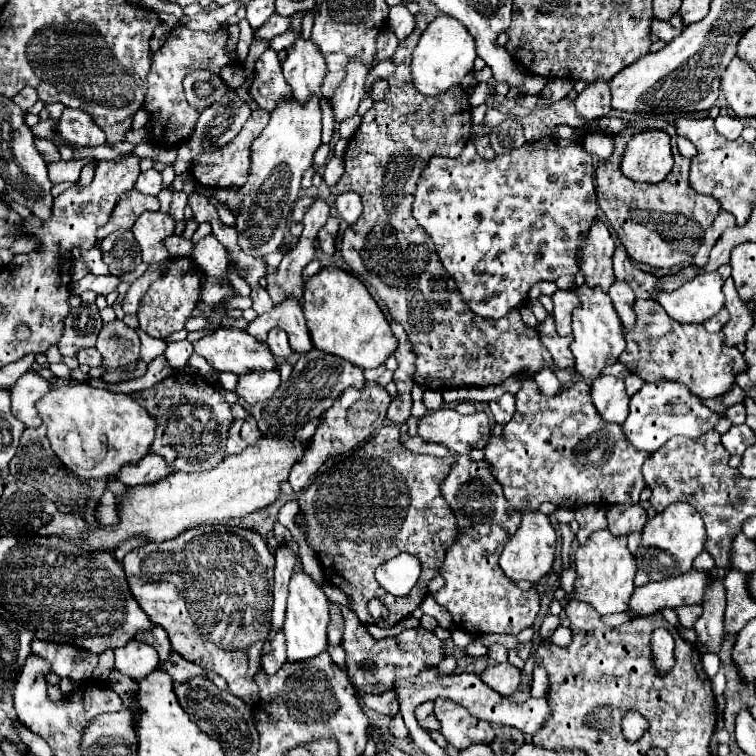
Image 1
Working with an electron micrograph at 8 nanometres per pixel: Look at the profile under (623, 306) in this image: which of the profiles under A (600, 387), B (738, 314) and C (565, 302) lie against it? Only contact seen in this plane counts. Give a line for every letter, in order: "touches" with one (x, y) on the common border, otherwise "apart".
A: apart
B: apart
C: apart

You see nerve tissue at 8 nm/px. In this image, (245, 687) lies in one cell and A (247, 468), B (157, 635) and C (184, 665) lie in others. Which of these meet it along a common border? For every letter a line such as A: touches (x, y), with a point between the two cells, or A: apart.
A: touches (179, 533)
B: touches (166, 633)
C: touches (188, 660)

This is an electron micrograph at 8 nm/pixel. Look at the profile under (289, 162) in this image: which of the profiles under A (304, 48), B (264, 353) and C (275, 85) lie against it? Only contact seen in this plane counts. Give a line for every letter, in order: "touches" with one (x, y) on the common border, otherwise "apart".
A: touches (304, 104)
B: apart
C: touches (279, 103)

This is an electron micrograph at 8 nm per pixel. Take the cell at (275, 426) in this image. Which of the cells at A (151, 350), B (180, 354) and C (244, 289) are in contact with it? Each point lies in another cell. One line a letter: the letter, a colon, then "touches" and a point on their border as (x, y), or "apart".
A: apart
B: apart
C: apart

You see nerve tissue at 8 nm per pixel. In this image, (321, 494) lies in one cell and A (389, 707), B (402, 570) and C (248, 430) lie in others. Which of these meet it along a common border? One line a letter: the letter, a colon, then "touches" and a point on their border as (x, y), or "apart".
A: apart
B: touches (391, 559)
C: apart

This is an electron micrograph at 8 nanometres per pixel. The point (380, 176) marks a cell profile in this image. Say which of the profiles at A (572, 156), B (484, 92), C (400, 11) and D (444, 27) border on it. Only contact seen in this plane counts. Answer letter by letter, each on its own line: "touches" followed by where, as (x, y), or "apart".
A: touches (434, 242)
B: touches (468, 100)
C: touches (408, 36)
D: touches (411, 77)

